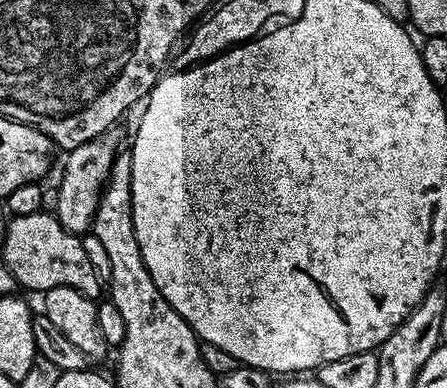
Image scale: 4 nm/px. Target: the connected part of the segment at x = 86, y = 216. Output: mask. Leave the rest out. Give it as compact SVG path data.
M104 134L70 149L63 164L63 177L59 180L59 197L55 200L53 213L65 230L83 234L91 227L97 214L99 199L103 196L103 187L111 176L111 167L117 155L114 135Z

